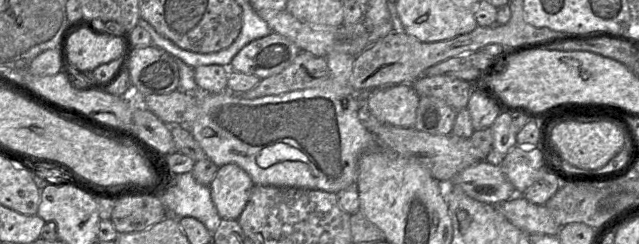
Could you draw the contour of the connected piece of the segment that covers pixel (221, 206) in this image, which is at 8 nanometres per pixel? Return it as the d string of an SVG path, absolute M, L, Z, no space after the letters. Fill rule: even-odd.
M230 163L218 168L210 184L211 198L222 219L237 220L255 187L241 167Z

